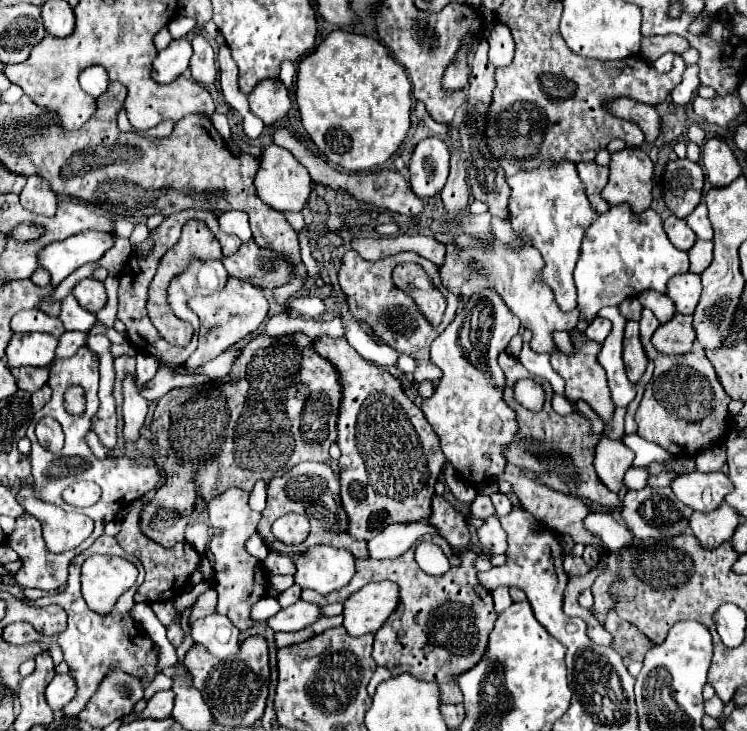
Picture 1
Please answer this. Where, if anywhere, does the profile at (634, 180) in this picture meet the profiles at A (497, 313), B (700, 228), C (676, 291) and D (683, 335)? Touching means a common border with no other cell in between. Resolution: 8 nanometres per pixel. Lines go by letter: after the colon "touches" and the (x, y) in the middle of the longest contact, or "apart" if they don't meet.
A: apart
B: apart
C: apart
D: apart

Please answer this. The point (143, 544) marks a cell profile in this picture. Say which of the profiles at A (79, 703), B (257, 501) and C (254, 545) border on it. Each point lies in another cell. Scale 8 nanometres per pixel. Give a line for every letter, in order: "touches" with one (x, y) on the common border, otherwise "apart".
A: touches (136, 559)
B: apart
C: apart

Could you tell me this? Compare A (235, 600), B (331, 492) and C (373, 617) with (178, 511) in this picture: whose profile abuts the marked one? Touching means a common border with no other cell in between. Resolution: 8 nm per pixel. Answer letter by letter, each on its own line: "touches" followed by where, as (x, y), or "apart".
A: touches (228, 488)
B: touches (294, 466)
C: apart

